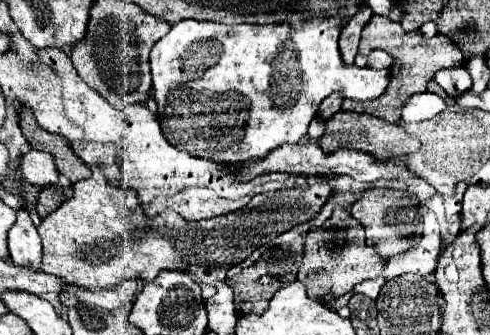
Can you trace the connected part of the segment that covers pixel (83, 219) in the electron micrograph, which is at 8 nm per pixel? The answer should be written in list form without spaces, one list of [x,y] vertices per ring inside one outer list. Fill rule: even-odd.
[[[93,167],[91,171],[93,175],[89,179],[75,183],[73,199],[65,201],[57,211],[49,213],[37,227],[43,239],[43,267],[41,269],[45,273],[53,273],[67,279],[69,283],[75,283],[75,287],[81,287],[81,289],[111,289],[115,285],[121,285],[125,279],[153,281],[161,269],[173,269],[179,265],[181,265],[181,271],[195,275],[199,281],[209,283],[209,285],[219,285],[225,281],[225,273],[231,267],[231,263],[243,261],[243,259],[237,259],[241,257],[239,255],[241,251],[265,245],[271,237],[277,237],[293,229],[295,225],[311,221],[321,211],[321,207],[271,207],[271,191],[269,191],[269,193],[255,195],[243,209],[221,215],[219,219],[187,223],[171,211],[157,215],[155,219],[147,219],[141,213],[135,191],[125,191],[125,189],[115,187],[113,183],[105,179],[99,167]]]

